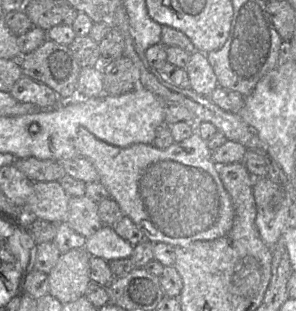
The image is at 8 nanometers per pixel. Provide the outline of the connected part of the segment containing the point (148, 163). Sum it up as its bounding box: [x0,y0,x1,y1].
[74,127,234,247]

